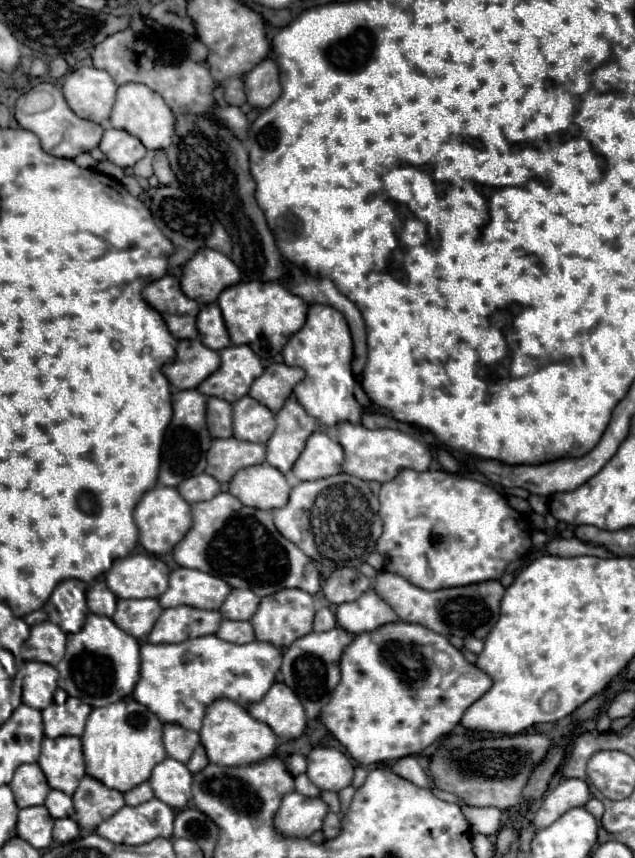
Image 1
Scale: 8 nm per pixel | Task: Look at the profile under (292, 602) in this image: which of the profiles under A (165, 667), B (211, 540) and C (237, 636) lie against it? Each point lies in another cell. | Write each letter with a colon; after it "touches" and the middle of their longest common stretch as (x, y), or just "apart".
A: touches (269, 643)
B: touches (291, 587)
C: touches (252, 628)

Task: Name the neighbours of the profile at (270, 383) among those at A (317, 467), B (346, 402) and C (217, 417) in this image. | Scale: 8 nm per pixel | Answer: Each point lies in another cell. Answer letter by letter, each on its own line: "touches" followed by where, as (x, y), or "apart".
A: apart
B: touches (301, 369)
C: apart

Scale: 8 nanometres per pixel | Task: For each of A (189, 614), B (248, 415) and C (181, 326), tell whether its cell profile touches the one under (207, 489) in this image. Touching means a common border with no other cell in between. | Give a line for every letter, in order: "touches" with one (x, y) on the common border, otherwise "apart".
A: apart
B: apart
C: apart

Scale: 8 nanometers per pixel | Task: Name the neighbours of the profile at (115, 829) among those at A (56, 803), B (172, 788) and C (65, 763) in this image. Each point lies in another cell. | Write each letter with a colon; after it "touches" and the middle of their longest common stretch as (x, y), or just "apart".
A: apart
B: touches (164, 802)
C: apart

